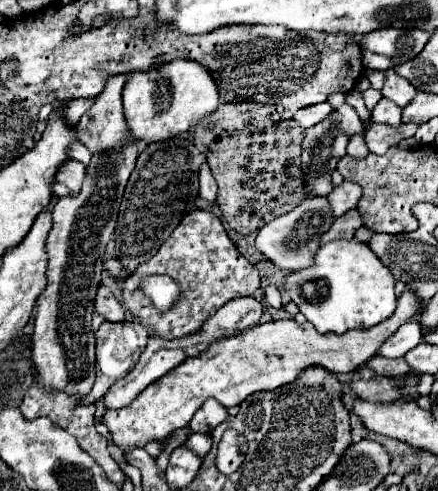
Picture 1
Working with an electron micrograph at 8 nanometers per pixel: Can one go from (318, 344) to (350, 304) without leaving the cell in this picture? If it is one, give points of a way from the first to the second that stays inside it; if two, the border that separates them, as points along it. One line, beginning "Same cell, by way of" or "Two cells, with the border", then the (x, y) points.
Two cells, with the border (307, 322), (311, 322), (315, 329), (322, 334), (344, 335), (352, 330), (369, 330), (393, 315), (396, 309), (397, 298)

